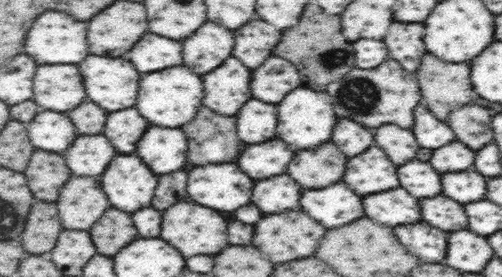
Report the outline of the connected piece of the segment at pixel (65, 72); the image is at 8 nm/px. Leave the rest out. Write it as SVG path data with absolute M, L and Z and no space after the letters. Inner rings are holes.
M40 65L34 77L34 101L52 111L70 111L86 101L78 65Z

